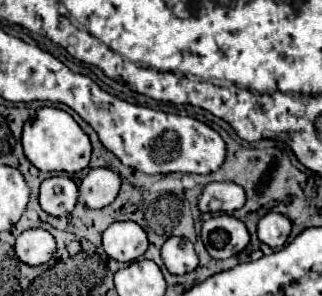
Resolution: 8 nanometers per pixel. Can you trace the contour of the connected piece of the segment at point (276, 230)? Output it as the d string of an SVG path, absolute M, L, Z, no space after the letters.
M265 214L257 224L257 236L271 248L281 248L291 232L291 222L283 214Z

